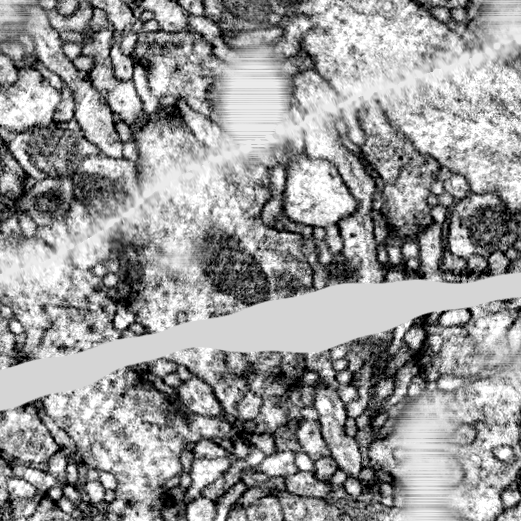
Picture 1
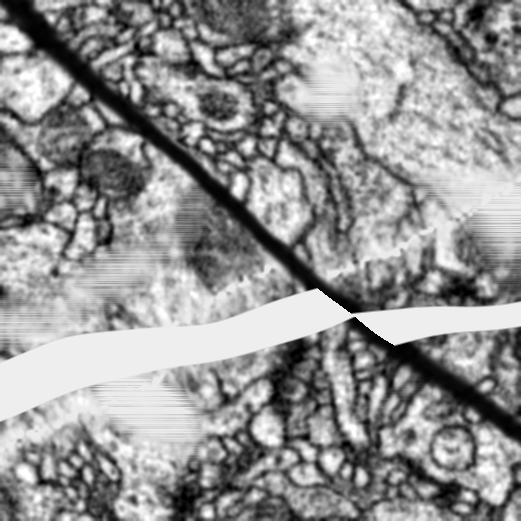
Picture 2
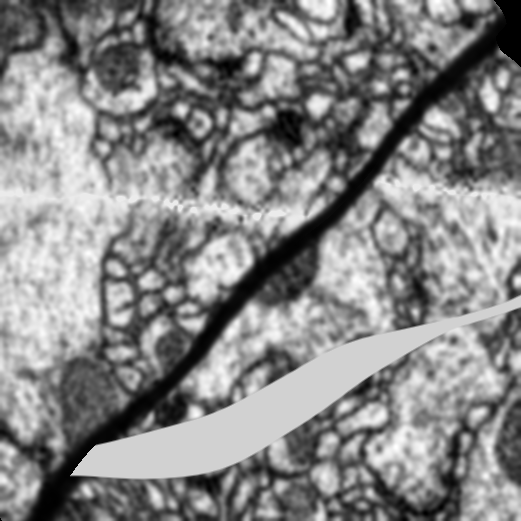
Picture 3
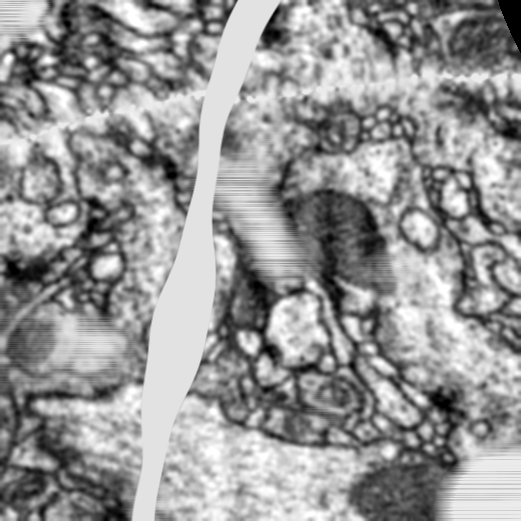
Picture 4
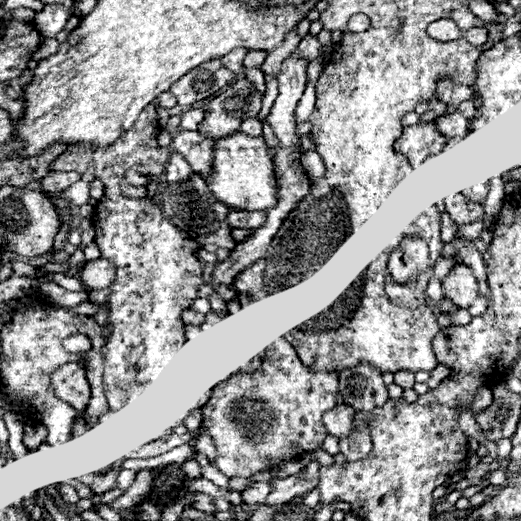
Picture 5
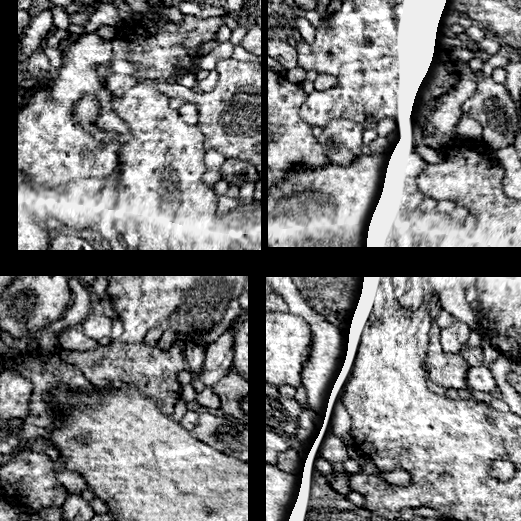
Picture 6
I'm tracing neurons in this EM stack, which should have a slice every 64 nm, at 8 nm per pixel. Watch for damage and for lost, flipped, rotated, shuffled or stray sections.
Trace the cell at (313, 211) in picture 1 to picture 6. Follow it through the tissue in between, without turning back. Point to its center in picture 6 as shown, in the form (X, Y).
(274, 341)

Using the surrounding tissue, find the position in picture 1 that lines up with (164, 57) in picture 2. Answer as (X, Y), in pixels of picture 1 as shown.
(173, 37)

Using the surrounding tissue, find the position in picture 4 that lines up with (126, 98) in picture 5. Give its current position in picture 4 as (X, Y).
(215, 435)

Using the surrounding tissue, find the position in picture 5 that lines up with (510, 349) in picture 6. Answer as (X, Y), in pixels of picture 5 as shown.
(517, 190)

